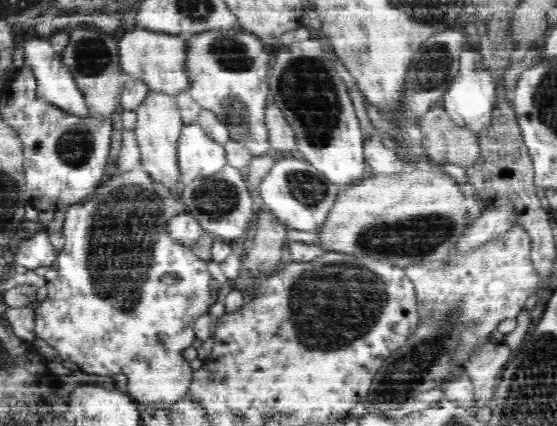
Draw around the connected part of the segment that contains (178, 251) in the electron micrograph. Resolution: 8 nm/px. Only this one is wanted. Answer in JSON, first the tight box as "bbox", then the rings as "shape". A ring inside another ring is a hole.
{"bbox":[34,170,214,409],"shape":[[[130,170],[130,172],[117,173],[111,176],[103,186],[99,186],[91,195],[92,200],[74,204],[65,211],[65,221],[63,222],[62,238],[64,238],[64,245],[57,253],[55,266],[57,269],[57,278],[53,281],[48,281],[47,296],[42,302],[35,305],[34,310],[34,331],[38,338],[46,340],[46,342],[56,349],[58,352],[58,364],[66,364],[66,366],[76,366],[86,374],[98,374],[98,378],[114,378],[116,374],[126,374],[128,394],[135,399],[141,407],[146,405],[153,405],[162,409],[170,407],[173,402],[176,402],[182,397],[186,397],[191,386],[194,370],[184,357],[182,352],[186,348],[192,346],[192,342],[196,340],[196,333],[193,329],[195,320],[202,315],[208,314],[210,308],[210,300],[212,300],[211,284],[214,283],[211,275],[208,272],[208,261],[200,259],[191,247],[186,244],[179,244],[170,238],[168,231],[165,229],[168,220],[174,215],[182,214],[184,212],[184,204],[180,198],[159,182],[150,178],[146,172],[140,170]],[[167,273],[176,273],[180,278],[177,284],[166,285],[162,278]]]}

